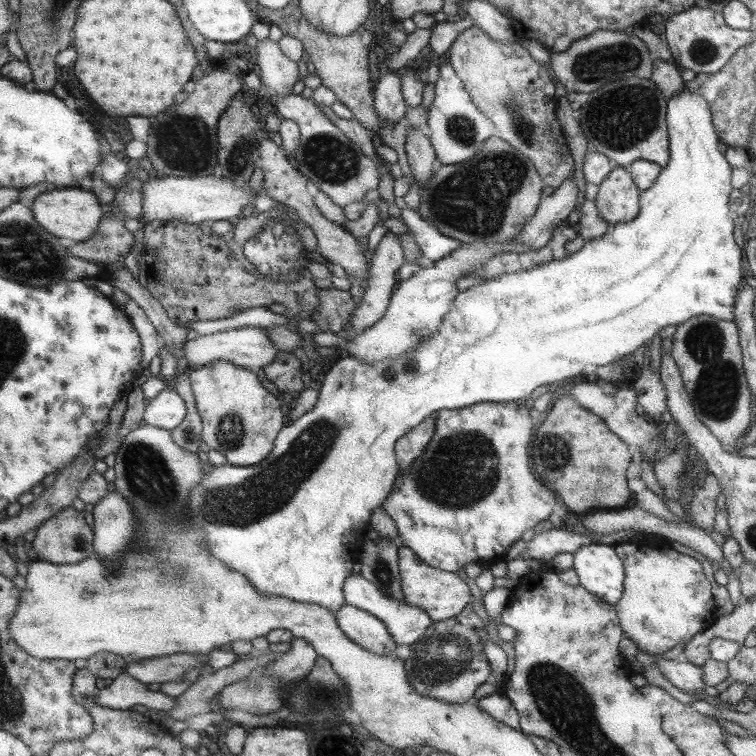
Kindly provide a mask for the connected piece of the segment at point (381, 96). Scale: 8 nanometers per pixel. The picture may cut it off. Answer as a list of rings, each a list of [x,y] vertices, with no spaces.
[[[386,71],[375,85],[373,110],[387,128],[396,128],[398,120],[404,116],[406,104],[401,96],[400,72]]]

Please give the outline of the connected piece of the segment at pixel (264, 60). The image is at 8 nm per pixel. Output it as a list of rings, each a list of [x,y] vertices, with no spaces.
[[[269,38],[257,41],[255,52],[260,83],[275,92],[275,99],[291,95],[291,87],[298,80],[297,64],[283,55],[278,42]]]

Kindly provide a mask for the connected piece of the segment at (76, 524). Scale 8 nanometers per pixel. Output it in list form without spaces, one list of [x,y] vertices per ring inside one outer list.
[[[72,506],[36,529],[33,548],[41,561],[60,565],[75,564],[95,554],[95,543],[95,529],[87,524],[83,511],[76,510]]]

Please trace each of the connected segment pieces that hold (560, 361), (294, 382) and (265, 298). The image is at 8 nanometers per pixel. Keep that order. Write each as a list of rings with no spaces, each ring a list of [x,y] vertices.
[[[687,87],[675,96],[667,99],[666,129],[669,131],[669,160],[662,167],[658,178],[649,188],[646,188],[639,202],[641,212],[629,222],[618,222],[610,226],[599,238],[585,241],[584,246],[574,253],[564,256],[541,266],[532,266],[523,272],[500,274],[486,279],[484,283],[472,285],[464,291],[458,291],[453,301],[452,309],[443,317],[439,332],[424,340],[409,352],[404,352],[397,358],[386,358],[371,364],[361,362],[355,357],[339,359],[327,372],[318,389],[318,396],[314,407],[309,412],[299,415],[297,420],[289,421],[288,426],[279,430],[275,438],[275,448],[258,465],[252,466],[219,466],[207,472],[203,481],[195,486],[195,494],[191,494],[191,514],[189,518],[203,526],[203,534],[207,534],[207,546],[215,550],[215,558],[223,558],[231,570],[239,570],[239,574],[251,578],[251,586],[264,595],[279,595],[295,602],[315,603],[326,607],[327,610],[337,612],[345,603],[342,586],[351,576],[351,566],[357,562],[357,540],[366,533],[370,524],[371,514],[382,507],[383,502],[395,488],[395,478],[398,477],[397,458],[394,456],[394,446],[403,435],[407,435],[414,426],[422,424],[431,412],[443,409],[455,410],[474,405],[476,402],[521,402],[543,384],[551,384],[557,380],[565,380],[577,376],[583,366],[605,366],[623,358],[625,354],[635,352],[665,326],[677,326],[691,317],[707,315],[725,321],[734,320],[734,304],[737,296],[737,284],[741,282],[741,249],[733,242],[733,220],[729,218],[729,190],[732,180],[731,168],[725,162],[723,154],[719,152],[718,134],[715,134],[710,106]]]
[[[278,351],[271,364],[262,368],[267,380],[273,382],[279,391],[287,395],[303,388],[301,365],[292,353]]]
[[[153,219],[142,224],[139,236],[145,245],[143,262],[149,264],[145,287],[175,326],[184,328],[191,321],[228,317],[231,308],[239,312],[269,304],[283,304],[289,315],[305,320],[318,307],[318,288],[311,279],[299,275],[293,282],[258,279],[245,271],[222,237],[205,235],[197,225]]]

